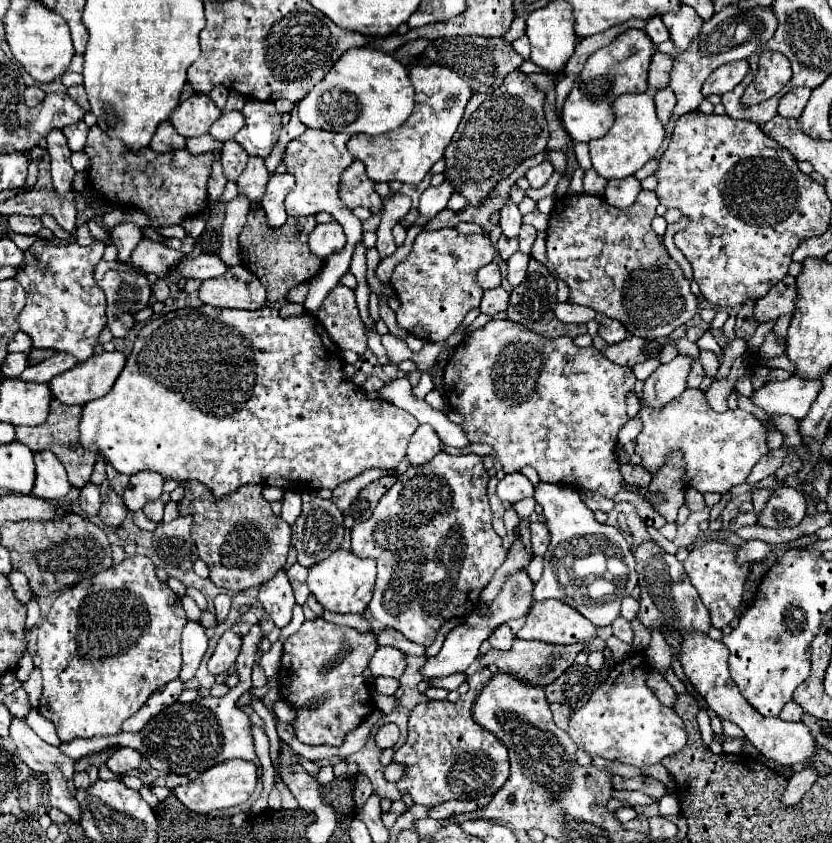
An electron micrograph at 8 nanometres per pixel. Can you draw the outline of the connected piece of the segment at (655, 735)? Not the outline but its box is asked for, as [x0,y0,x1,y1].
[567,653,687,767]

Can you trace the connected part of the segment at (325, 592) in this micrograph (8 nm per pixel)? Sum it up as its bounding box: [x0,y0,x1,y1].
[307,549,375,613]

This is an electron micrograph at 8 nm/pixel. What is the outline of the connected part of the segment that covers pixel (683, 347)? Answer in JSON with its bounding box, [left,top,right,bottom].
[677,337,699,365]

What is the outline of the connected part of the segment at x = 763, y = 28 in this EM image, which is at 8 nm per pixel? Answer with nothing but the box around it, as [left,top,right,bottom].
[665,5,777,141]

